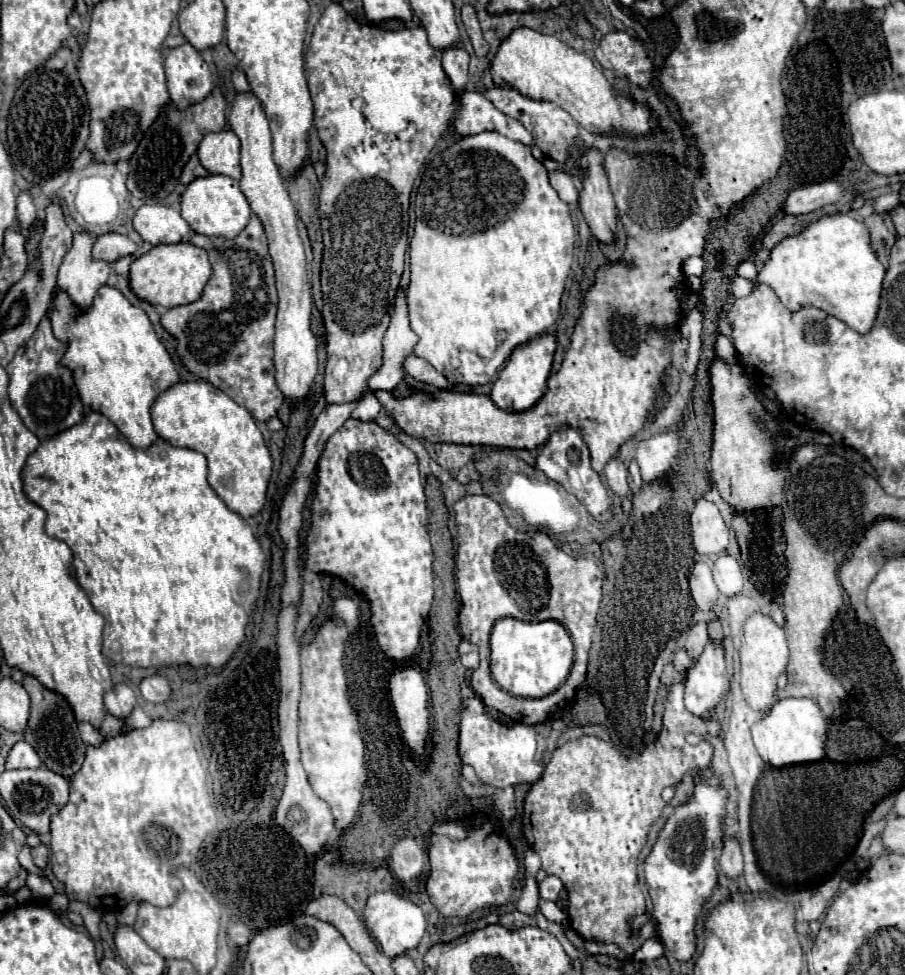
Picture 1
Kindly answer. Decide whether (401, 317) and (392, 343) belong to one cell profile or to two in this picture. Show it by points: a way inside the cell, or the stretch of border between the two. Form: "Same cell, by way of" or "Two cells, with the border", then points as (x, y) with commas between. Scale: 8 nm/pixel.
Same cell, by way of (400, 332)

